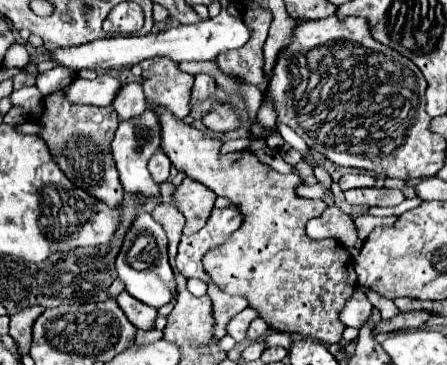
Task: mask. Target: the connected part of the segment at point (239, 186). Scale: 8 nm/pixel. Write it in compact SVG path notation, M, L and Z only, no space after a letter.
M157 108L157 112L161 114L163 130L161 150L173 166L217 196L227 198L243 216L241 226L229 236L225 246L205 254L205 272L223 292L247 298L249 308L257 310L271 330L301 334L323 344L339 342L345 330L339 314L357 288L355 262L335 238L311 240L305 232L305 224L321 216L327 204L297 196L295 190L303 184L301 176L273 170L251 150L223 154L221 140L205 136L205 132L173 118L167 110Z

